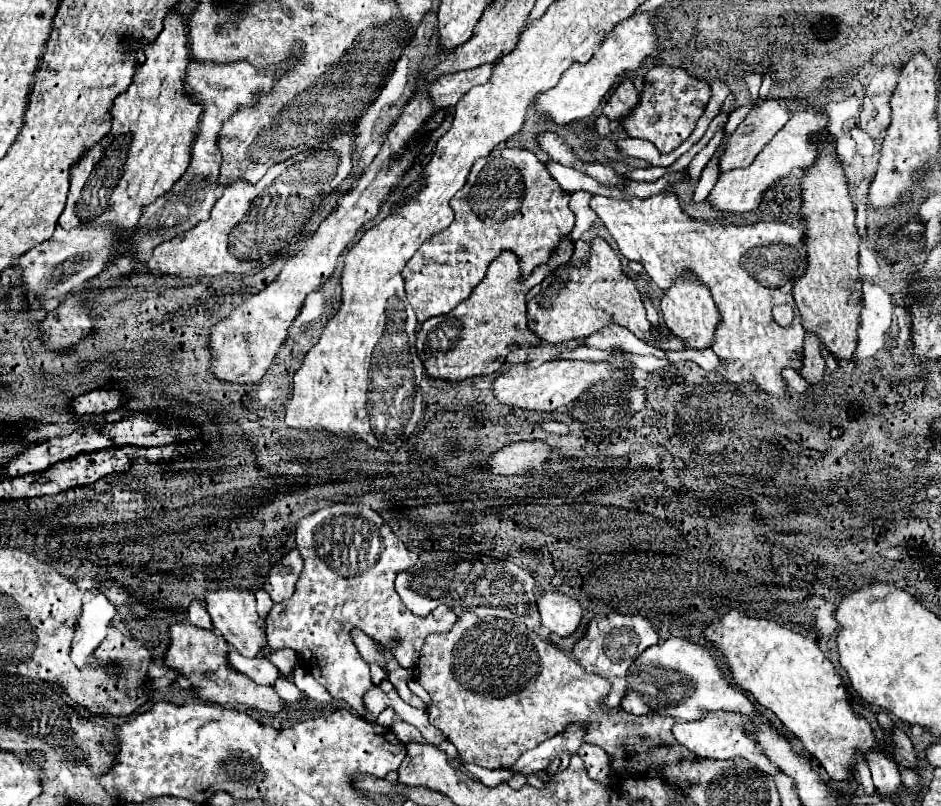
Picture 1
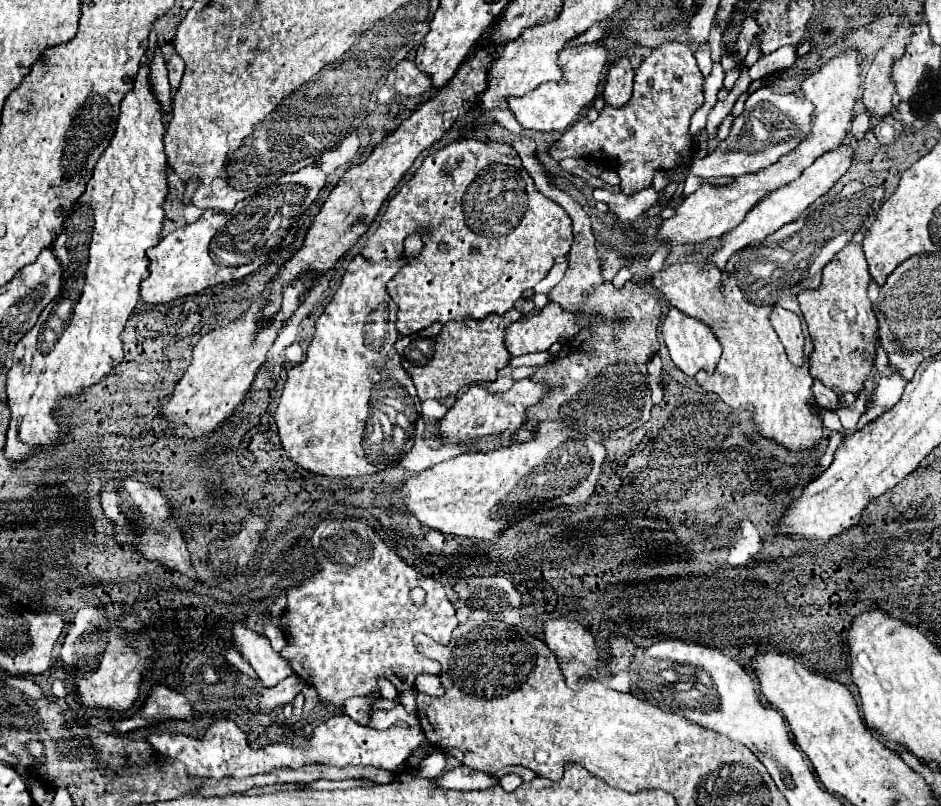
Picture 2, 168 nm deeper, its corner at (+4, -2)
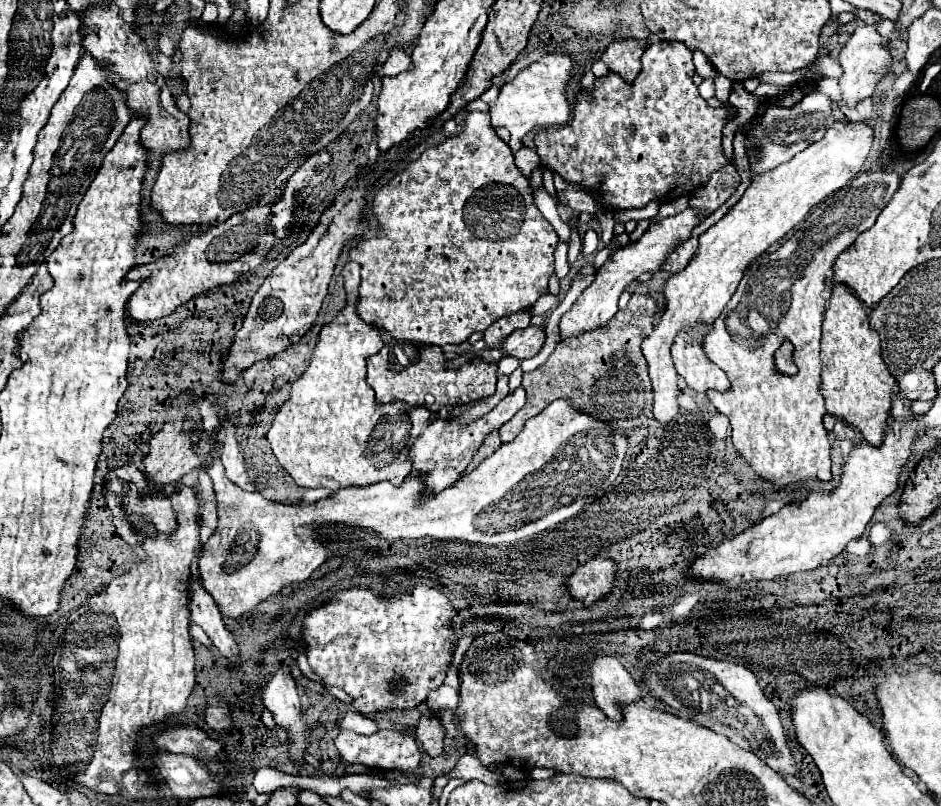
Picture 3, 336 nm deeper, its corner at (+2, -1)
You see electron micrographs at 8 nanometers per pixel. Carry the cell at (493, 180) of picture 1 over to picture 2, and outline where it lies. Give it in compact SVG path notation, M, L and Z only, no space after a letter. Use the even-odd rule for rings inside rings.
M467 139L467 141L455 141L447 147L443 147L441 151L429 155L421 167L415 171L415 175L405 183L401 185L401 189L389 199L389 205L385 209L385 215L383 219L379 221L379 227L375 229L375 233L367 239L367 245L363 247L363 257L367 257L372 263L381 261L383 259L399 259L403 255L403 243L405 237L411 233L411 231L421 231L425 233L423 239L425 239L425 247L423 251L419 253L419 257L415 257L411 263L407 263L389 283L387 283L387 291L389 295L395 299L397 307L399 307L399 315L397 315L397 331L401 335L413 335L425 327L429 327L433 321L441 321L441 323L449 323L453 319L483 319L485 315L489 313L499 313L503 315L507 309L513 307L513 303L527 291L531 289L535 283L539 283L547 273L549 269L553 267L555 263L555 257L557 255L567 255L569 247L571 247L571 239L573 239L573 231L571 231L571 217L565 213L563 207L559 207L559 203L547 199L543 193L537 191L531 175L525 171L517 151L511 147L511 145L505 145L505 143L485 143L485 141L477 141L477 139Z

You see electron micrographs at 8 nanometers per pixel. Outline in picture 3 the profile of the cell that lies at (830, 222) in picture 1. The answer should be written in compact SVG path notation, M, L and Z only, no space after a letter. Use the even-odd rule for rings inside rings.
M835 286L831 292L831 298L827 302L825 320L823 320L823 338L821 338L821 392L827 402L827 412L851 424L855 430L861 432L863 440L871 446L881 446L881 438L885 436L885 422L889 420L889 410L893 404L893 390L895 390L895 378L889 374L883 358L881 358L881 346L879 346L879 334L869 326L867 310L855 298L855 294L847 286Z

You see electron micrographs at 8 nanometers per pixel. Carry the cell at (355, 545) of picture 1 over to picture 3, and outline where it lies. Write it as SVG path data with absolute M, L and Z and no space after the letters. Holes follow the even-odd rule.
M415 586L415 590L411 592L401 592L397 598L381 598L377 596L373 590L365 590L365 588L347 588L347 590L341 590L337 592L335 600L325 604L323 608L315 608L311 610L305 618L303 618L303 624L305 624L305 642L309 644L307 648L307 658L309 658L309 666L315 670L315 674L329 686L339 686L341 690L345 690L351 698L353 698L353 706L357 712L363 712L363 714L375 714L375 712L381 712L381 710L393 710L393 708L415 708L419 706L421 702L427 700L427 694L435 688L439 688L445 680L445 674L447 674L447 668L453 660L453 650L455 650L455 634L451 630L451 618L453 618L453 608L451 608L451 602L447 600L445 594L441 594L439 590L435 588L429 588L429 586ZM397 680L397 686L393 686L391 682Z

